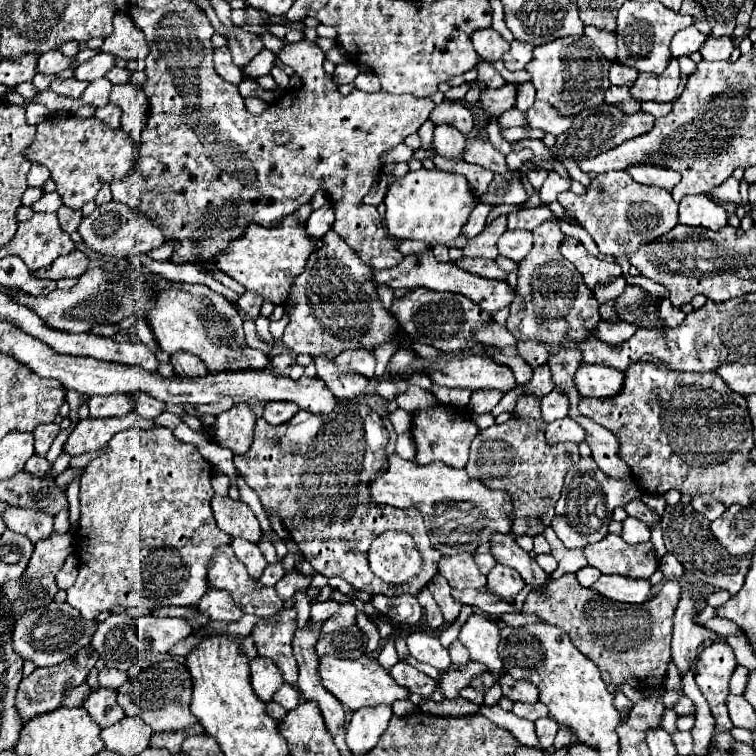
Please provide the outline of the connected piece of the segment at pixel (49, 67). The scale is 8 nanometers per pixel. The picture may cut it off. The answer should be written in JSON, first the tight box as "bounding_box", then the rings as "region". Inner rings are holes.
{"bounding_box":[38,49,76,73],"region":[[[58,49],[46,51],[38,59],[38,73],[60,73],[60,71],[68,69],[74,61],[76,61],[76,57],[66,57]]]}

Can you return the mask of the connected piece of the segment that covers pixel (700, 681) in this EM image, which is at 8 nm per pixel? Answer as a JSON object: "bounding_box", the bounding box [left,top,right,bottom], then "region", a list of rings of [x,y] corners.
{"bounding_box":[694,643,736,735],"region":[[[712,643],[698,655],[694,667],[694,679],[702,695],[706,697],[710,711],[716,719],[714,735],[726,733],[732,729],[732,721],[728,717],[726,697],[730,693],[730,677],[736,669],[734,651],[728,643]]]}

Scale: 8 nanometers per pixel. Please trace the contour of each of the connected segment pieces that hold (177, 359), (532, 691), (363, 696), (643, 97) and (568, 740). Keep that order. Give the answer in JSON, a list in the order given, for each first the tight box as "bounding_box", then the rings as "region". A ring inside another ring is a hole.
[{"bounding_box":[172,351,208,377],"region":[[[188,351],[172,355],[172,365],[174,365],[174,375],[178,377],[202,377],[208,375],[208,369],[204,361]]]},{"bounding_box":[500,673,538,703],"region":[[[506,673],[500,677],[500,685],[502,685],[504,695],[514,703],[516,701],[522,701],[522,703],[536,703],[538,701],[538,689],[532,683],[528,683],[526,679],[514,679]]]},{"bounding_box":[318,655,408,711],"region":[[[324,655],[318,659],[318,673],[322,679],[322,687],[328,689],[344,707],[348,707],[350,711],[356,711],[360,707],[372,707],[372,705],[392,705],[396,699],[408,699],[408,689],[400,687],[390,673],[380,667],[380,663],[370,657],[370,655],[362,655],[360,659],[336,659],[330,655]]]},{"bounding_box":[630,59,680,103],"region":[[[670,59],[664,75],[656,77],[652,73],[640,73],[630,93],[640,101],[668,103],[676,99],[678,85],[680,85],[680,65],[678,59]]]},{"bounding_box":[554,727,574,749],"region":[[[560,727],[558,735],[556,735],[556,743],[554,743],[554,747],[556,747],[556,749],[562,749],[562,747],[572,745],[572,741],[574,741],[572,731],[568,731],[568,727]]]}]

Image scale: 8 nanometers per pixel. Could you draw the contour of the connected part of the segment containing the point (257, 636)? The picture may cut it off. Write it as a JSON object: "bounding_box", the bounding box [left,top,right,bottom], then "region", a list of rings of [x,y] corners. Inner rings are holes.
{"bounding_box":[252,609,298,685],"region":[[[282,609],[272,617],[260,619],[256,623],[256,631],[252,631],[252,639],[262,657],[272,659],[282,671],[284,679],[290,685],[296,685],[298,665],[292,655],[292,637],[296,629],[296,609]]]}

